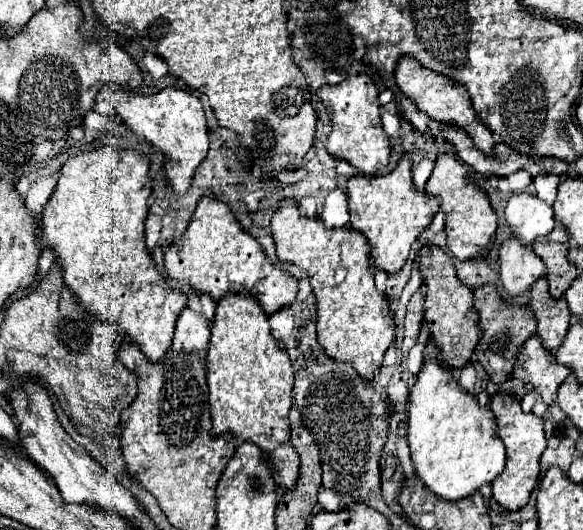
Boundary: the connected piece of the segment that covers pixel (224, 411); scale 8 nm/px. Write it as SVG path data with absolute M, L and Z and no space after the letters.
M248 292L226 294L216 306L212 338L208 344L208 386L210 386L210 434L232 432L244 442L254 442L270 458L276 472L276 486L290 490L296 484L300 456L290 444L288 412L292 404L294 370L284 346L274 340L268 314Z

